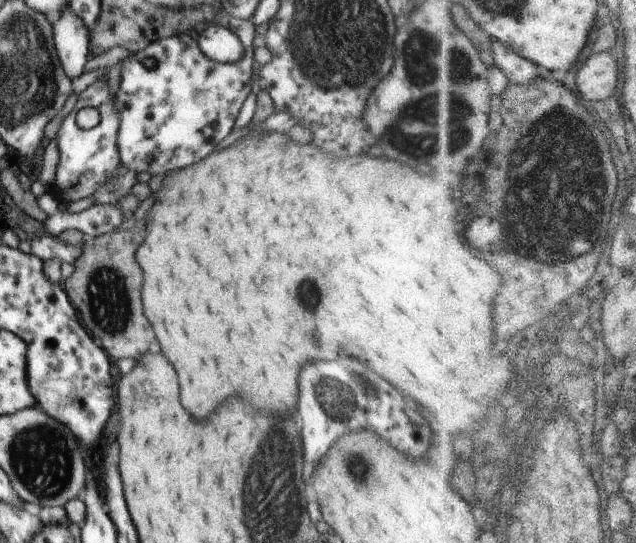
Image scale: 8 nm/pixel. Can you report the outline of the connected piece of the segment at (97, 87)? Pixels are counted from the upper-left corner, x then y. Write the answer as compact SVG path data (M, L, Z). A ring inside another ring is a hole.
M101 78L80 92L76 105L57 131L59 163L52 191L48 194L52 194L60 203L70 204L80 198L93 198L96 205L120 206L118 200L132 192L132 186L141 176L120 161L117 145L120 115L115 107L116 95L110 93L107 81L107 78ZM86 106L96 108L100 114L98 125L88 130L79 129L75 121L78 110Z

